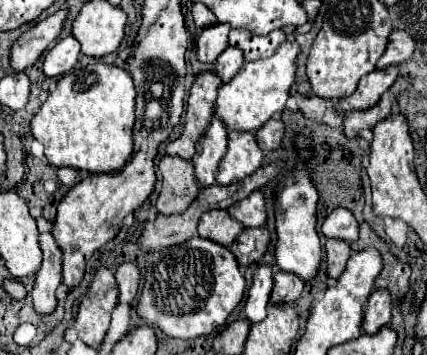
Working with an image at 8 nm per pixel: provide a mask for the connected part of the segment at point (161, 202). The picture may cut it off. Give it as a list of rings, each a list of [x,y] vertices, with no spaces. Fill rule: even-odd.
[[[163,156],[159,162],[163,188],[157,198],[157,210],[161,214],[183,212],[203,188],[195,176],[193,162],[183,160],[181,156]]]

